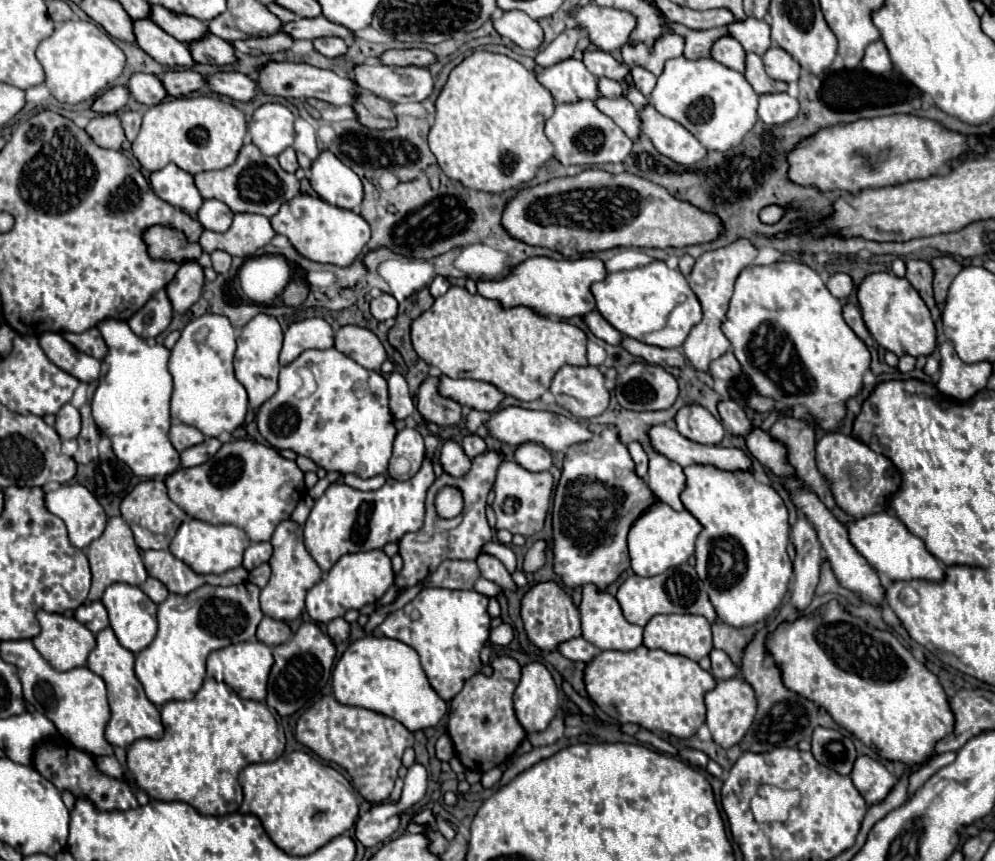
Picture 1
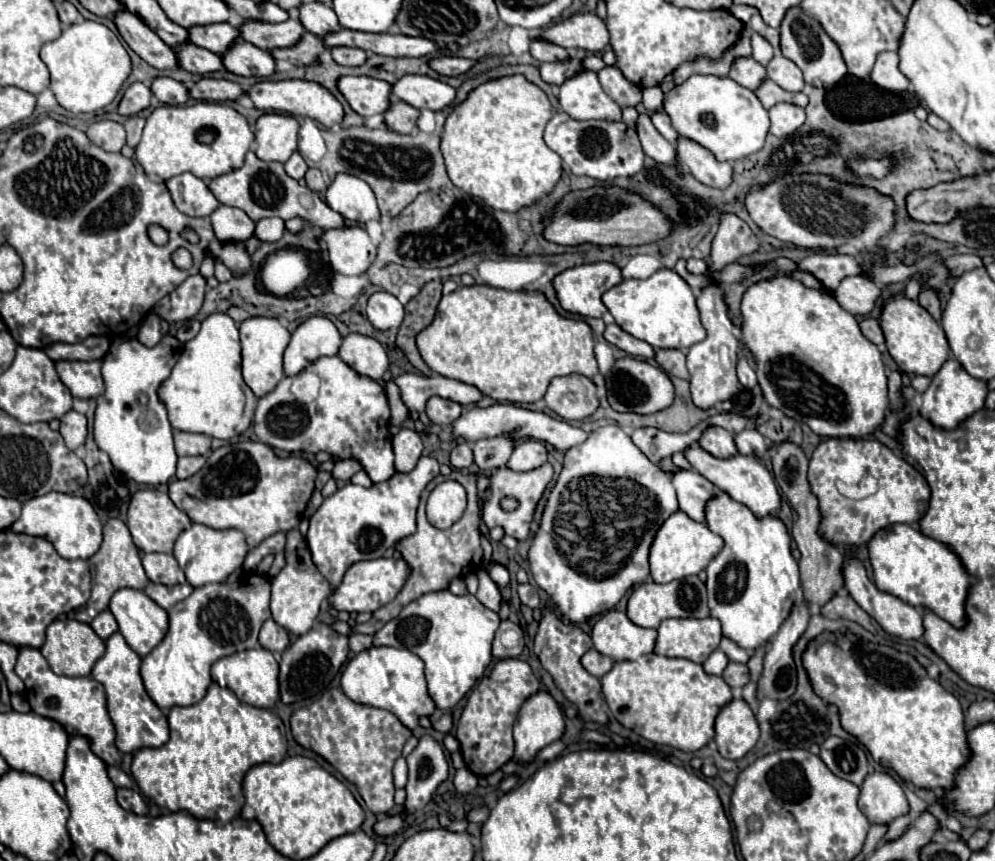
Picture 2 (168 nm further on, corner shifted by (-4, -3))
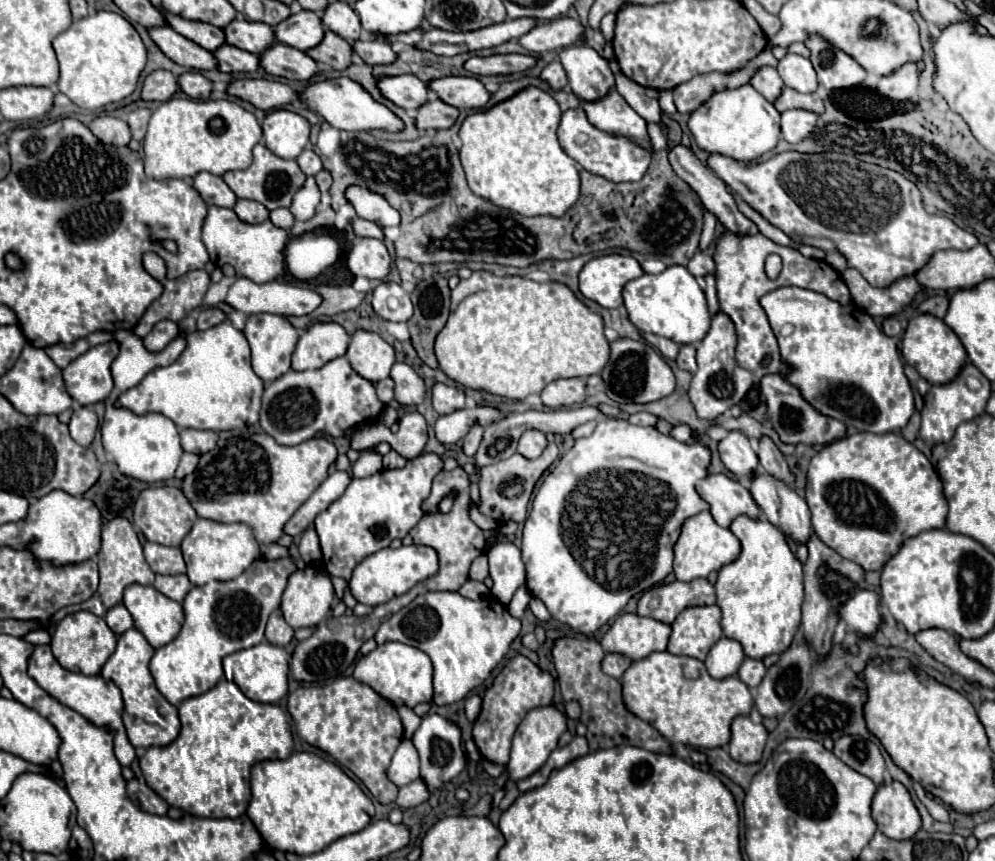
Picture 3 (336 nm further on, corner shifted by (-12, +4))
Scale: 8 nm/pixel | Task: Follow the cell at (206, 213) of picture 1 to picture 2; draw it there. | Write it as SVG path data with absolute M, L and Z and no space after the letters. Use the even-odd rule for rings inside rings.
M218 206L210 220L216 238L222 240L246 240L254 234L256 228L256 222L250 220L250 216L244 210L232 206Z

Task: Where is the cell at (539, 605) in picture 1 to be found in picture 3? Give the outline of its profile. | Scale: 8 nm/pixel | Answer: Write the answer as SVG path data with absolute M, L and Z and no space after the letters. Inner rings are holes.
M560 637L554 641L554 647L552 647L552 659L556 665L562 697L566 701L576 699L580 703L582 707L580 721L586 723L588 727L586 739L590 743L590 749L594 751L594 749L606 749L606 747L618 747L618 745L634 745L654 753L670 753L670 743L650 723L638 719L634 713L630 713L624 707L620 681L602 673L600 669L602 657L604 657L604 649L594 639Z

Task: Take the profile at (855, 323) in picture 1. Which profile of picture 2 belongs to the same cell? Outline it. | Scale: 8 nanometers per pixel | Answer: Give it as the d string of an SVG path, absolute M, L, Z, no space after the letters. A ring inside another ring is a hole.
M864 318L860 322L860 328L862 328L862 334L874 342L876 346L882 346L884 344L884 334L882 334L882 328L880 328L880 322L874 320L874 318Z

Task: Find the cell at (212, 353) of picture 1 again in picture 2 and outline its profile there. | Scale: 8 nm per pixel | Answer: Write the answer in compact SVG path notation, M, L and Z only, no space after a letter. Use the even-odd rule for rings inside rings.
M212 314L202 322L202 328L196 338L184 344L182 356L172 368L172 374L160 384L158 398L166 406L168 420L174 430L206 434L212 438L232 438L246 431L253 420L257 398L245 384L241 370L241 344L238 338L238 324L228 314Z

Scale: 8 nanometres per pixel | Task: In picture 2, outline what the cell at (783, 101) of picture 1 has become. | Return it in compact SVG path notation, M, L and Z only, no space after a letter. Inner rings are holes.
M776 104L770 108L770 134L774 136L790 136L794 134L806 120L804 108L794 106L794 104Z

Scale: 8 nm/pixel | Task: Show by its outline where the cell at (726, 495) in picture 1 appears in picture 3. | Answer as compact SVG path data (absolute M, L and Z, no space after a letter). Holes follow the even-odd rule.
M740 515L730 525L730 531L740 539L742 551L718 571L716 605L722 609L724 635L738 641L752 659L782 653L800 629L800 605L804 601L802 563L790 549L786 535L766 519Z

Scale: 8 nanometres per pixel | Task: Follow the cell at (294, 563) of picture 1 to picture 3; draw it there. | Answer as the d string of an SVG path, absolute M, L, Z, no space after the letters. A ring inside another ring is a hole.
M304 567L290 575L282 595L282 613L292 629L322 623L332 607L334 587L318 567Z

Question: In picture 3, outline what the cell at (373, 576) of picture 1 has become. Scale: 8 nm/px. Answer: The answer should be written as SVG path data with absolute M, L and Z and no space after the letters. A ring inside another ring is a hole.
M402 545L398 549L386 547L366 557L362 563L358 563L350 579L350 593L358 603L376 607L380 603L390 601L396 595L404 595L416 583L428 579L436 571L438 571L438 557L432 547L420 547L420 545L408 545L408 547Z

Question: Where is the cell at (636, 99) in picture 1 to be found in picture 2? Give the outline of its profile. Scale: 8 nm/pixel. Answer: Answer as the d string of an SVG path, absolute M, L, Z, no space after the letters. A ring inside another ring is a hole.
M654 112L650 118L652 118L652 124L656 126L656 130L658 130L668 142L676 144L676 140L678 140L678 132L672 128L670 118L668 118L664 112Z

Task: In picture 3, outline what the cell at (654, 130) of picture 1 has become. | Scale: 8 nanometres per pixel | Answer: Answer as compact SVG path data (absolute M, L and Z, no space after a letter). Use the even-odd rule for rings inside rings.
M710 153L708 167L736 191L752 209L756 209L766 221L782 229L798 243L814 245L824 251L840 251L848 259L848 267L854 267L874 287L888 287L892 281L904 275L914 275L930 257L940 249L972 249L978 239L972 233L960 229L944 215L928 215L924 211L920 191L916 183L902 177L898 171L884 169L872 163L864 163L844 153L780 153L772 159L748 165L730 159L720 153Z

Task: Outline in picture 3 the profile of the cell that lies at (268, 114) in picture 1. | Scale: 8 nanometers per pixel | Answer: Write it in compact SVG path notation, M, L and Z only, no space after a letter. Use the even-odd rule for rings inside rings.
M286 109L270 111L262 121L264 145L282 159L296 159L308 143L310 123Z

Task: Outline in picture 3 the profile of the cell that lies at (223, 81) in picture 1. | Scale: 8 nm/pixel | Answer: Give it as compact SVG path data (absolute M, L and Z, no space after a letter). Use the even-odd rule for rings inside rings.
M338 77L338 79L306 85L304 91L298 93L298 97L310 111L324 117L336 129L344 129L344 131L370 131L370 129L400 131L402 129L402 121L392 111L388 111L386 105L374 101L356 81L348 77Z

